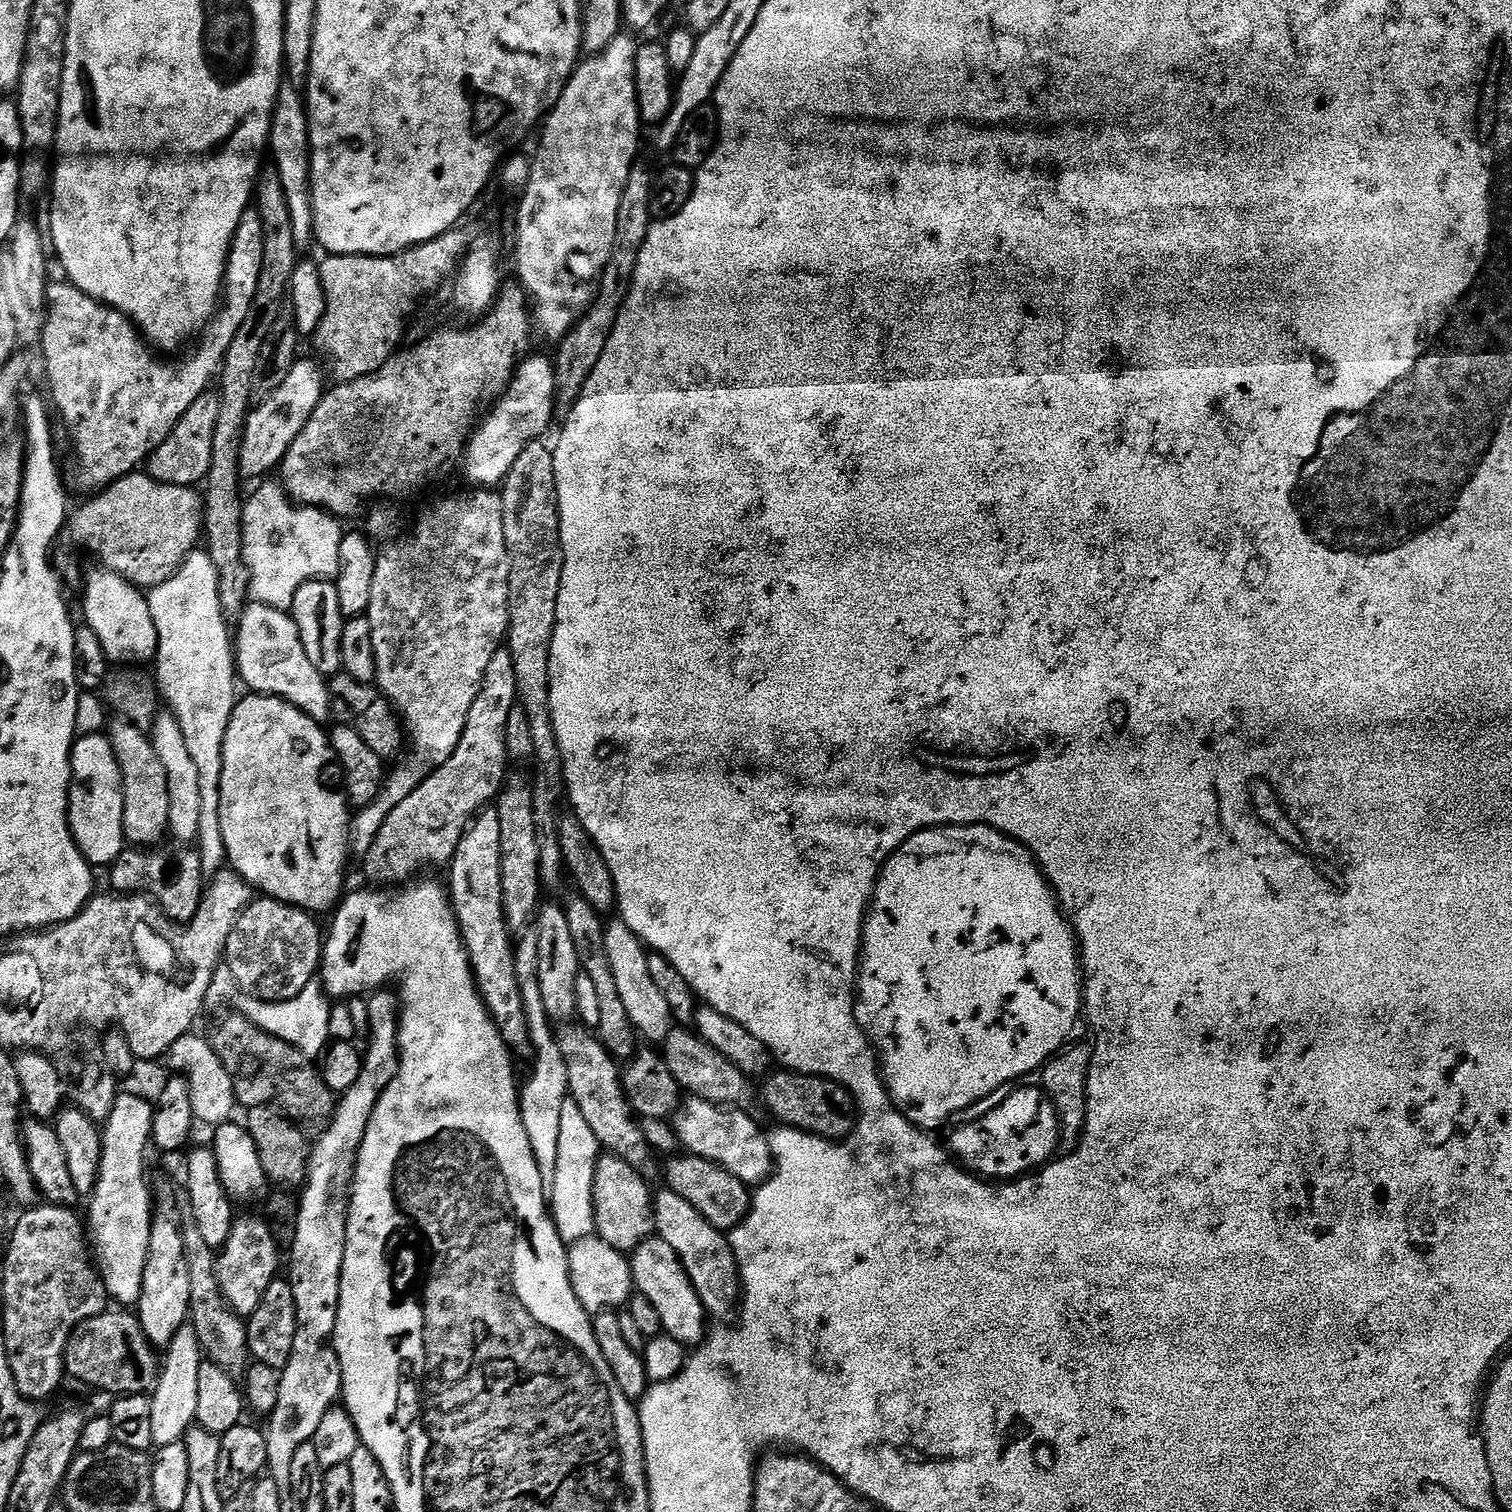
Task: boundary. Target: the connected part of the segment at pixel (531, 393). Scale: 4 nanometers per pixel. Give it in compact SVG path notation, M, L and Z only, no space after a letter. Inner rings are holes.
M531 356L521 359L517 364L508 387L487 409L488 417L486 412L478 427L469 435L462 453L462 461L464 460L464 472L473 480L473 485L499 485L508 475L510 466L514 466L514 458L518 458L518 454L530 440L541 439L545 435L543 432L547 430L548 423L554 420L556 374L553 361Z

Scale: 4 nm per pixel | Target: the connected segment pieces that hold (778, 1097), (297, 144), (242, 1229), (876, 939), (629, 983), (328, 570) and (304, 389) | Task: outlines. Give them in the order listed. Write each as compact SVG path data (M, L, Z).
M791 1070L769 1071L763 1077L762 1104L780 1119L781 1125L798 1128L802 1132L811 1132L826 1140L841 1141L854 1131L858 1123L856 1099L851 1092L836 1080L827 1076L797 1074Z
M281 83L272 114L272 125L268 135L270 160L278 178L282 178L282 190L286 190L286 202L290 206L290 222L294 226L294 242L297 249L314 240L314 218L312 217L312 153L308 143L308 109L305 97L297 85Z
M244 1216L233 1223L228 1241L219 1249L216 1257L216 1273L218 1286L226 1298L226 1302L239 1316L248 1317L258 1310L258 1302L262 1302L262 1294L266 1294L266 1286L277 1279L280 1268L281 1245L272 1237L265 1217Z
M947 831L915 832L884 863L872 889L870 911L862 933L862 959L858 965L858 1008L866 1021L867 1035L878 1053L884 1087L893 1105L903 1112L908 1121L925 1130L932 1130L935 1124L950 1119L955 1112L970 1107L975 1100L998 1091L1003 1084L1034 1071L1036 1067L1037 1071L1053 1053L1064 1047L1064 1028L1070 1027L1072 1019L1082 1012L1082 961L1078 955L1078 941L1048 881L1044 879L1044 873L1031 859L1019 860L1008 852L995 852L980 844L967 844L944 832Z
M616 918L604 930L604 949L606 958L610 958L610 966L614 974L614 982L618 985L618 994L626 1006L626 1014L630 1014L630 1022L641 1037L663 1042L674 1027L670 1002L666 1002L666 994L658 990L654 978L650 978L649 953L643 940L639 940L626 926L624 921Z
M279 483L264 484L252 497L242 504L241 547L244 565L248 567L248 595L255 603L281 610L291 609L294 594L307 580L335 578L340 573L341 521L322 508L297 506L289 500L287 492Z
M300 358L286 374L286 380L265 395L257 408L255 405L249 411L244 434L240 439L240 475L245 481L266 475L284 460L290 446L294 446L294 438L298 438L298 434L320 405L325 391L326 385L320 381L319 366Z

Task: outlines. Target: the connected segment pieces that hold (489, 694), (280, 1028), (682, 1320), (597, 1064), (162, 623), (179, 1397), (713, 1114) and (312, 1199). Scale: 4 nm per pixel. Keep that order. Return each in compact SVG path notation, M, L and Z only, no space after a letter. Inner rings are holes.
M501 646L494 654L494 658L490 658L490 666L486 666L486 674L484 681L480 684L480 692L474 698L474 706L470 706L464 733L458 746L452 751L452 756L444 765L424 777L424 781L414 790L414 794L410 794L410 798L398 802L398 806L394 806L394 810L390 810L390 814L382 822L382 828L378 830L367 856L363 857L364 872L370 879L380 883L377 885L392 886L388 884L396 884L399 880L411 881L415 877L412 875L419 868L424 868L427 864L447 865L455 856L458 842L471 824L472 817L481 808L489 807L499 797L506 783L510 757L506 750L504 727L506 718L510 718L510 710L516 703L518 703L518 697L514 678L514 658L510 658L507 647Z
M226 966L217 967L210 988L208 990L207 1003L216 1008L223 1004L233 1004L235 1011L246 1017L250 1022L254 1022L256 1028L268 1032L271 1036L278 1037L288 1044L293 1044L300 1049L303 1056L316 1058L327 1049L330 1043L330 1000L324 997L324 992L319 988L319 983L313 982L306 986L292 1000L255 1000L253 996L246 996L241 992L236 984L234 974ZM317 1055L317 1056L316 1056Z
M653 1234L632 1249L630 1263L635 1291L646 1294L646 1298L654 1302L661 1329L679 1344L699 1345L706 1335L710 1317L704 1310L702 1298L698 1298L698 1290L694 1290L694 1282L690 1282L678 1254L674 1254L674 1246L660 1239L659 1235Z
M579 1022L561 1023L554 1035L566 1062L568 1095L574 1102L578 1102L578 1110L582 1110L590 1130L594 1130L594 1138L598 1138L601 1149L622 1158L645 1178L659 1177L662 1164L656 1161L659 1160L657 1153L652 1151L652 1144L624 1092L621 1065L605 1048L599 1035Z
M193 550L184 557L179 568L156 585L147 593L150 606L150 618L154 618L154 626L158 630L158 650L154 661L154 679L162 693L163 699L168 699L167 707L176 717L178 726L182 728L182 738L186 740L186 747L190 750L190 758L198 769L198 783L200 797L202 797L202 822L198 837L198 851L200 865L206 874L221 871L227 861L228 851L226 842L222 838L220 825L220 787L222 786L222 746L224 735L232 712L236 709L238 695L238 669L234 659L234 644L230 639L230 624L226 621L226 613L222 610L218 598L218 570L214 570L214 562L208 557L207 551Z
M184 1323L174 1334L162 1356L162 1367L150 1399L150 1427L154 1434L153 1445L179 1444L188 1433L189 1428L196 1424L198 1410L198 1370L202 1363L200 1339L191 1323Z
M697 1096L685 1099L674 1113L674 1127L681 1145L691 1155L714 1162L749 1186L759 1185L774 1171L769 1137L748 1117L742 1108L711 1104ZM688 1100L688 1101L687 1101Z
M395 991L376 992L367 997L368 1002L368 1049L362 1052L364 1065L358 1074L358 1082L339 1097L331 1120L327 1121L324 1133L310 1148L308 1179L299 1193L296 1233L290 1245L292 1251L292 1276L294 1306L298 1306L298 1330L294 1334L294 1350L290 1362L280 1374L278 1406L267 1417L266 1454L267 1475L278 1482L281 1497L291 1497L290 1465L300 1444L311 1441L323 1416L342 1396L340 1360L336 1357L334 1337L338 1302L340 1298L340 1275L346 1246L345 1213L336 1205L336 1188L349 1183L356 1167L356 1155L374 1114L380 1095L394 1082L400 1065L400 1008Z

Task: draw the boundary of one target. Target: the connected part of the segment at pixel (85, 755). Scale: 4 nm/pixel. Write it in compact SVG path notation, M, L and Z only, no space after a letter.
M84 734L72 745L72 784L68 787L68 825L72 831L74 842L78 846L78 850L87 858L88 863L93 866L99 866L99 864L111 866L126 850L126 841L124 838L124 775L118 770L118 758L114 758L114 750L110 746L107 735Z

